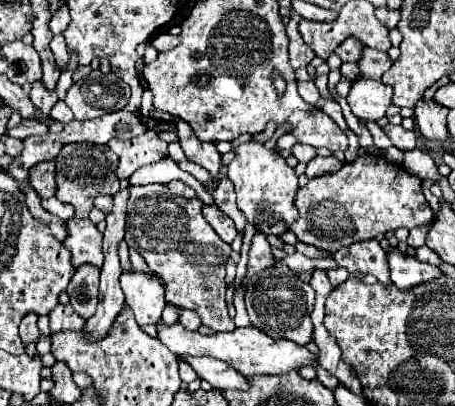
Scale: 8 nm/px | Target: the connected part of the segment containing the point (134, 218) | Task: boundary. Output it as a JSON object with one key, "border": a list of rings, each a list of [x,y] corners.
{"border":[[[165,184],[131,186],[127,204],[125,242],[139,250],[151,272],[165,282],[165,302],[193,310],[201,316],[203,325],[216,332],[233,331],[233,318],[227,314],[225,280],[215,274],[205,274],[205,266],[225,266],[231,256],[231,246],[203,218],[203,202],[199,198],[183,198],[171,194]]]}

